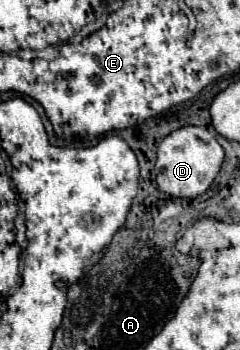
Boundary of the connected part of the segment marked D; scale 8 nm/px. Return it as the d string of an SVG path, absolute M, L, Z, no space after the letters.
M182 127L164 137L162 143L158 145L156 183L160 191L166 195L194 199L210 187L210 183L220 171L222 161L224 161L224 149L206 127Z

